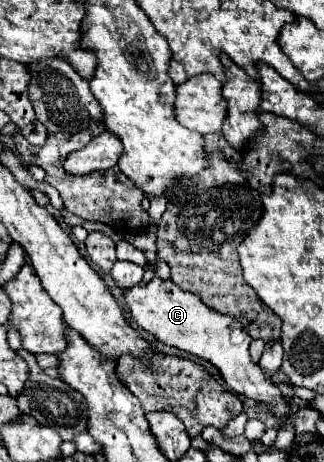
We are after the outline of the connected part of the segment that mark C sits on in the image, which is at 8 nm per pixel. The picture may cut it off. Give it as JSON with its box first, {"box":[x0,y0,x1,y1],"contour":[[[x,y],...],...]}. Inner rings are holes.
{"box":[123,278,289,416],"contour":[[[153,278],[149,284],[139,282],[137,286],[123,290],[123,302],[133,314],[131,320],[139,328],[155,336],[159,342],[213,362],[219,368],[225,382],[229,384],[229,390],[243,394],[255,402],[271,404],[275,416],[289,414],[289,406],[281,396],[281,392],[265,376],[259,364],[255,364],[249,358],[251,336],[243,330],[243,326],[239,326],[239,322],[235,322],[235,318],[225,314],[215,314],[215,310],[207,308],[199,298],[195,298],[195,294],[185,292],[171,280],[161,280],[161,278]]]}

